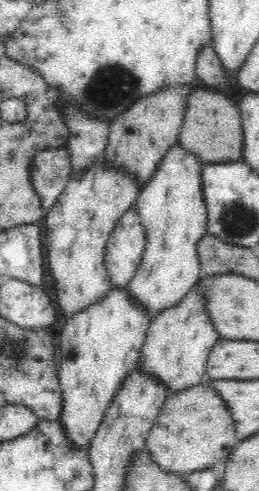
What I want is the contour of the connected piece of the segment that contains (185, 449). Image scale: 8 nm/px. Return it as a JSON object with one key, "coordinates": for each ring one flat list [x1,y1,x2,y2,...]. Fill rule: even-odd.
{"coordinates":[[206,379,165,399,151,427,147,448,152,459,165,473,184,475,211,469,216,461,224,462,236,443,230,410]]}

